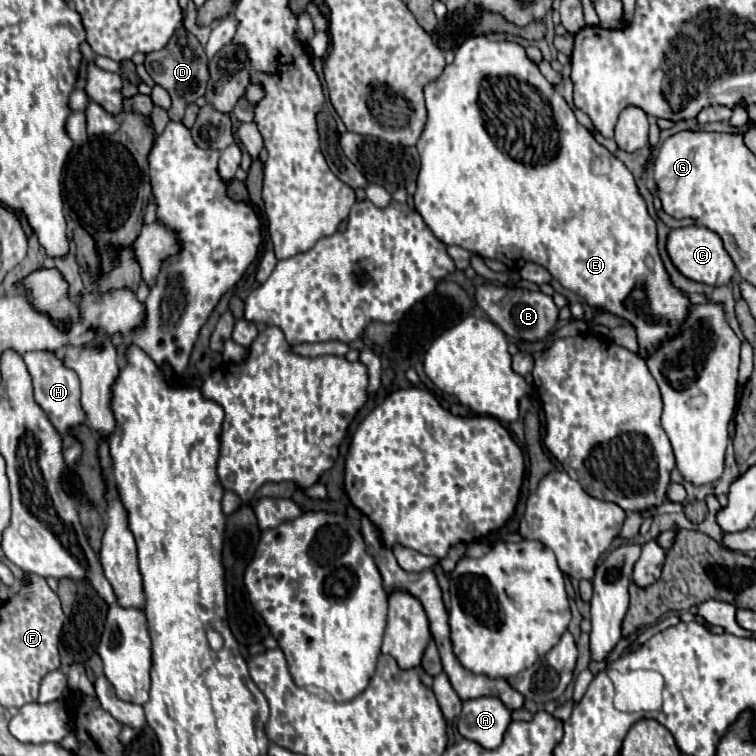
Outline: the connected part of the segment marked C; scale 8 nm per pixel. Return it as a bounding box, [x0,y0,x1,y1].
[667,225,735,287]

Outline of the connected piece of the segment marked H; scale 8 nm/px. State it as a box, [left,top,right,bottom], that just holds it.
[23,351,85,435]

